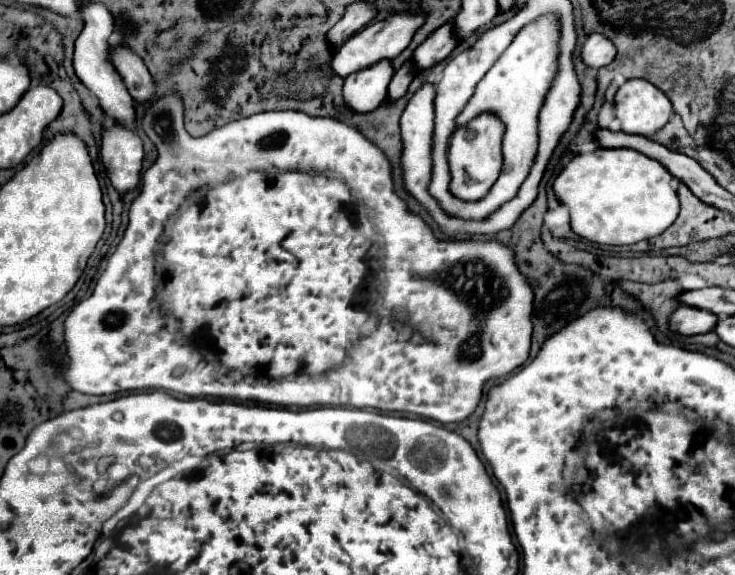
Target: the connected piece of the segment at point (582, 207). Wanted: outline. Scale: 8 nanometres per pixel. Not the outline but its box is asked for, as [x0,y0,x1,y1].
[553,148,679,244]

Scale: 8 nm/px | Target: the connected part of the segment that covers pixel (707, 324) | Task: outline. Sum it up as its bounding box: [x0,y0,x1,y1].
[671,306,719,336]

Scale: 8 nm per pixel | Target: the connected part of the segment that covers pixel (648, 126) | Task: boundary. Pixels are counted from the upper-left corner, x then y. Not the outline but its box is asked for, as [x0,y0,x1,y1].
[615,78,673,138]

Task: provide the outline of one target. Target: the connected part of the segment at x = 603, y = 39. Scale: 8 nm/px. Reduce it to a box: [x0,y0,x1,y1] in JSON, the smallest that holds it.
[581,34,617,68]

